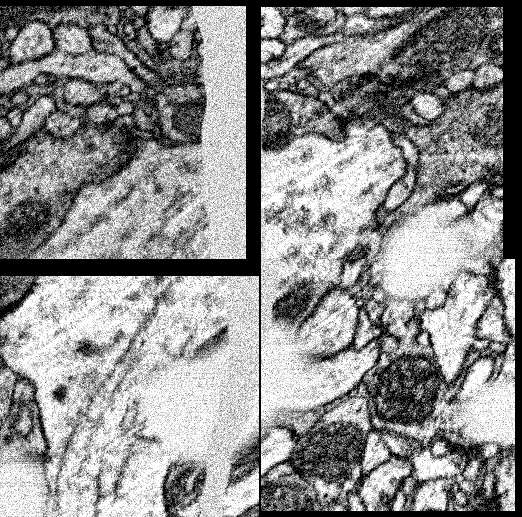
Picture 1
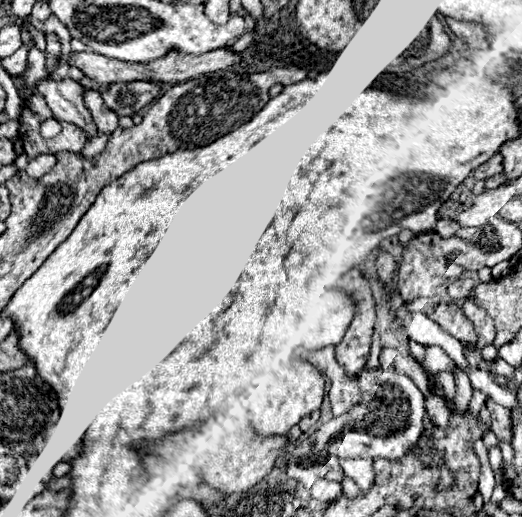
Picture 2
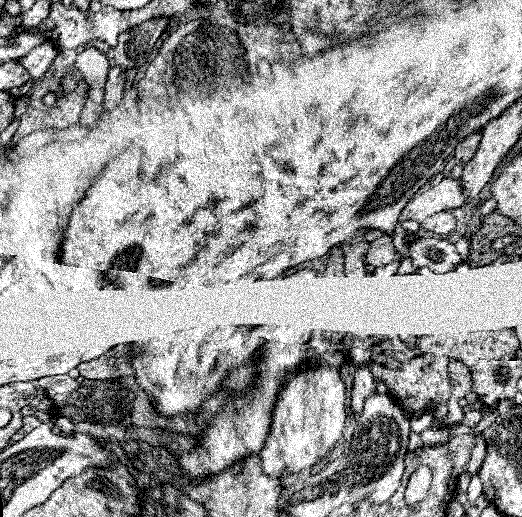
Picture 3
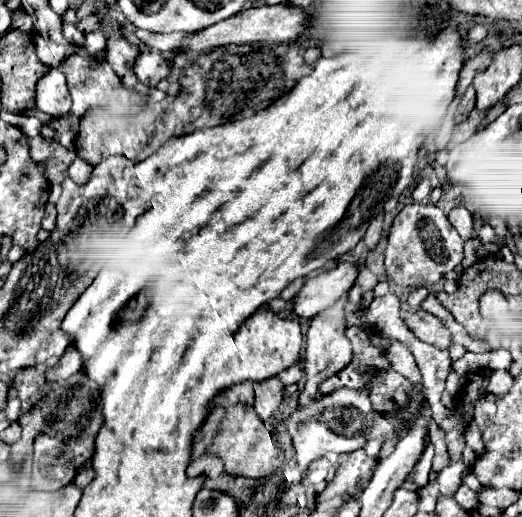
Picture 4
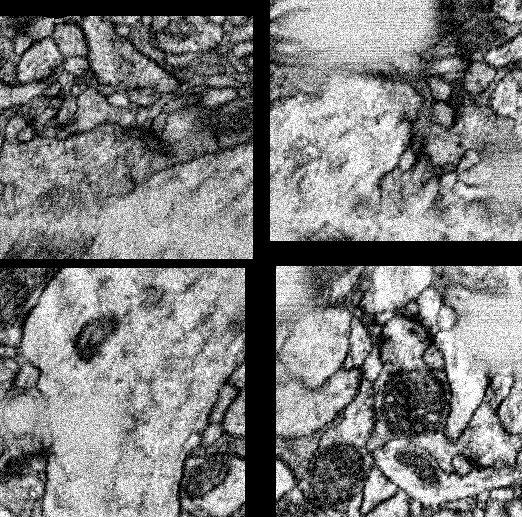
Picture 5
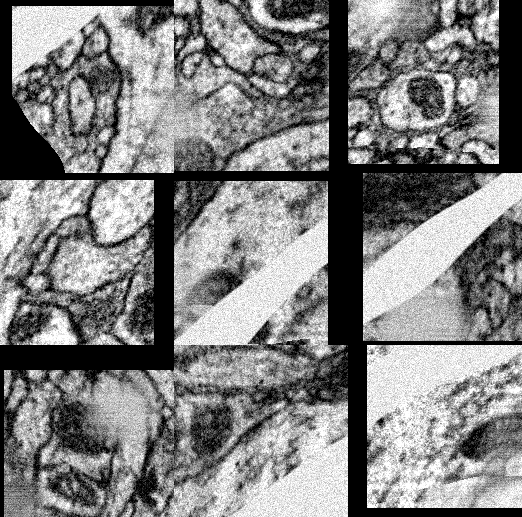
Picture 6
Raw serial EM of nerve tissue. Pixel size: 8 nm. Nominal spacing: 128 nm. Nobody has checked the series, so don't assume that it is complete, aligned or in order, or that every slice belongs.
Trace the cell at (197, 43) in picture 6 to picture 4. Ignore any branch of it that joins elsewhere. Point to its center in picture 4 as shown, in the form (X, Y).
(91, 24)

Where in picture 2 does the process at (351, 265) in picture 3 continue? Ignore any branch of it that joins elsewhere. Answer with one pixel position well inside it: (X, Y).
(386, 266)

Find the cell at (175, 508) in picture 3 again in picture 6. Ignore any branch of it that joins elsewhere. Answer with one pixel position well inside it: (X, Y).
(35, 284)

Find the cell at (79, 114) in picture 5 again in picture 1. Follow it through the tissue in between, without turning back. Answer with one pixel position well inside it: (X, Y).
(78, 92)

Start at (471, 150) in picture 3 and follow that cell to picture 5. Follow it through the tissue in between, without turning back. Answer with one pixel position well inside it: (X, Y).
(477, 78)

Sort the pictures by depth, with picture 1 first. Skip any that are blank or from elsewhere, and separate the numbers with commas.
1, 5, 6, 4, 2, 3

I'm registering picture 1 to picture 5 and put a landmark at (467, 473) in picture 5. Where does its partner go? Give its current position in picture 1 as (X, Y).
(442, 458)

